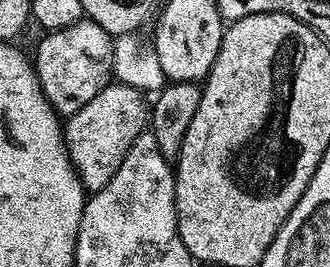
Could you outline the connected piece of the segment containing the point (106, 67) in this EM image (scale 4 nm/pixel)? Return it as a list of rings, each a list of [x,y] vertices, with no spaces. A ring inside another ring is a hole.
[[[82,20],[62,30],[48,31],[44,37],[37,46],[35,69],[45,98],[58,115],[68,116],[79,112],[83,104],[95,100],[95,96],[99,96],[99,92],[114,81],[114,35],[99,28],[99,24]]]

